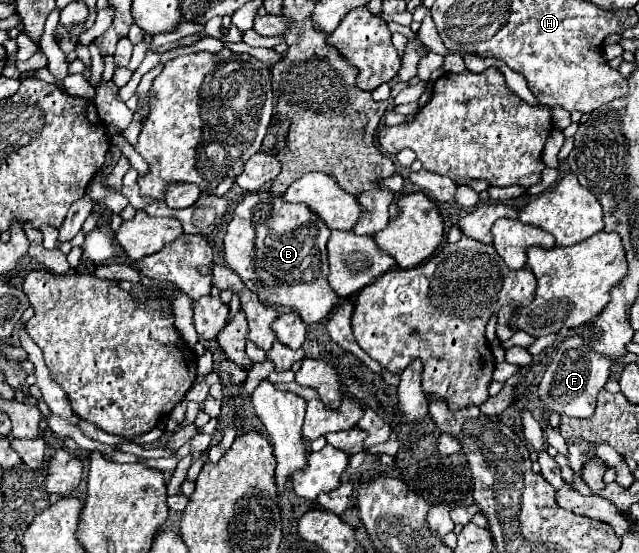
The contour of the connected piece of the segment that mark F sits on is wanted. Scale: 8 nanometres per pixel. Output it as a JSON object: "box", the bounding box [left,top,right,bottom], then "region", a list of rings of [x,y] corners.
{"box":[540,334,612,418],"region":[[[574,334],[566,338],[556,354],[552,364],[548,366],[542,382],[540,382],[540,400],[546,410],[576,416],[576,418],[590,418],[594,414],[594,400],[598,392],[604,388],[604,382],[610,376],[612,360],[592,348],[588,348],[582,340],[582,336]]]}

